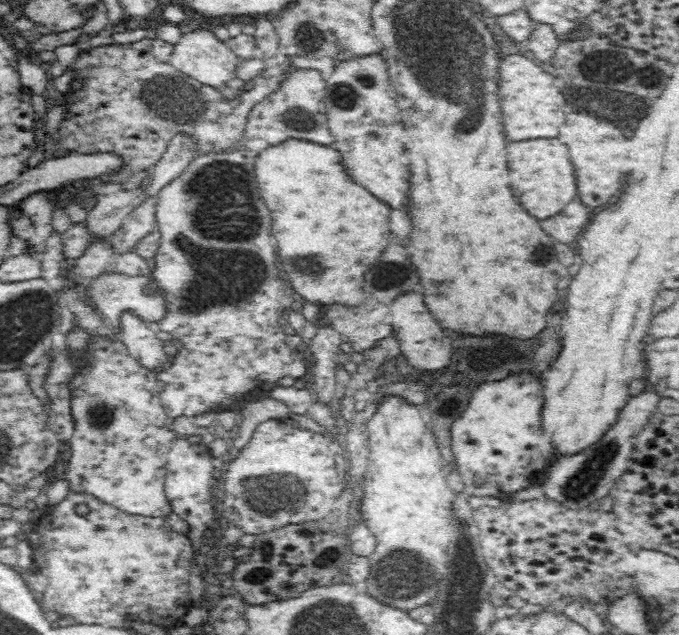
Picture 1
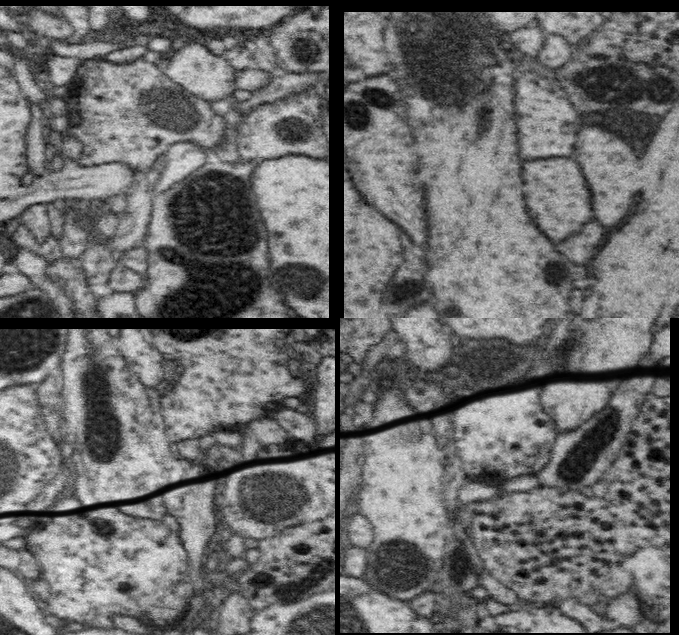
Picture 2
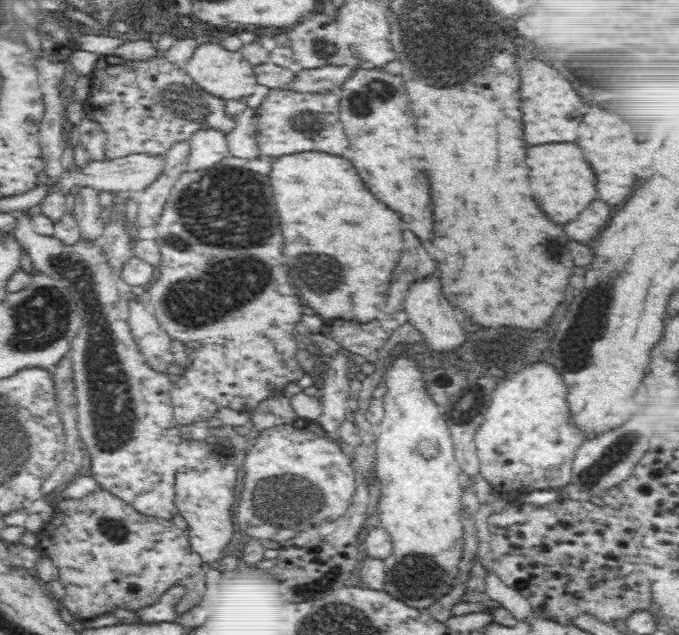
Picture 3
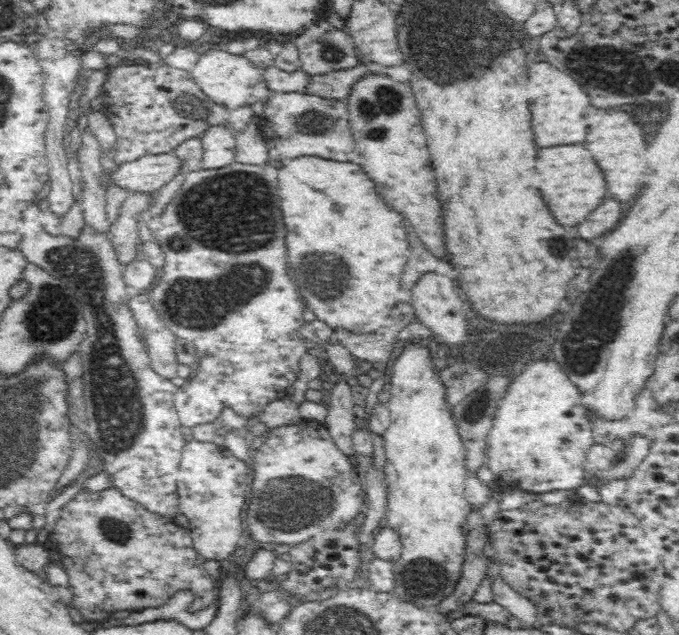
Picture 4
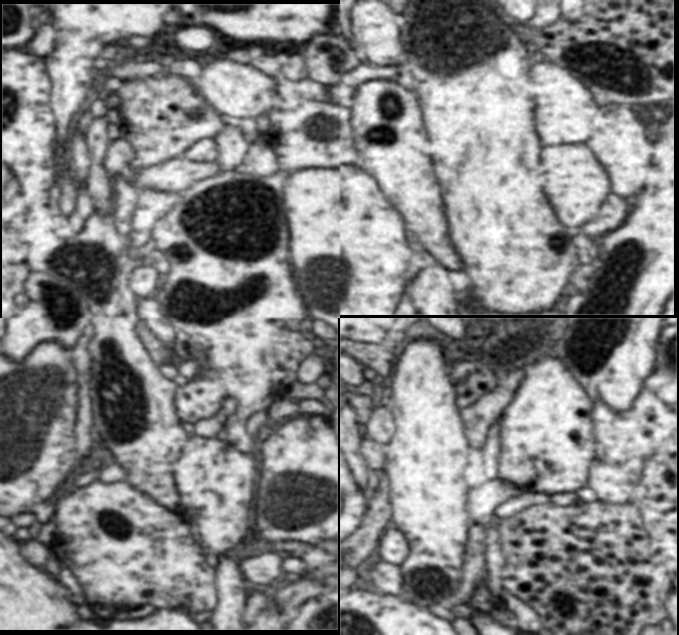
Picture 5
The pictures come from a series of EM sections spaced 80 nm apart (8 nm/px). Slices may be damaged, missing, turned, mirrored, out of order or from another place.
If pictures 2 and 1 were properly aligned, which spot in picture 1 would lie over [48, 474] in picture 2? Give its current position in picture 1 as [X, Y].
[52, 455]

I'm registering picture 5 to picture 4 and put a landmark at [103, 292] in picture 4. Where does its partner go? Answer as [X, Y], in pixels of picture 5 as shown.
[104, 296]

